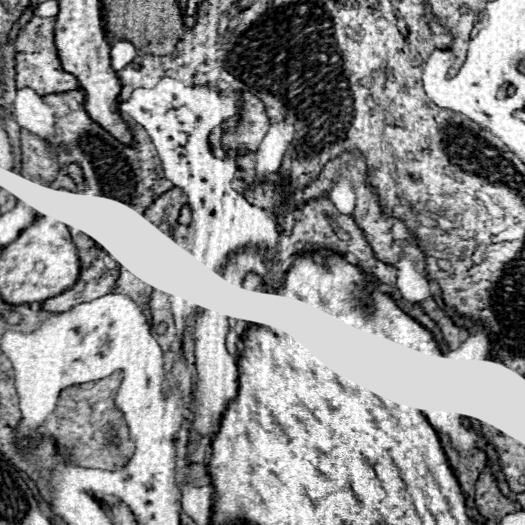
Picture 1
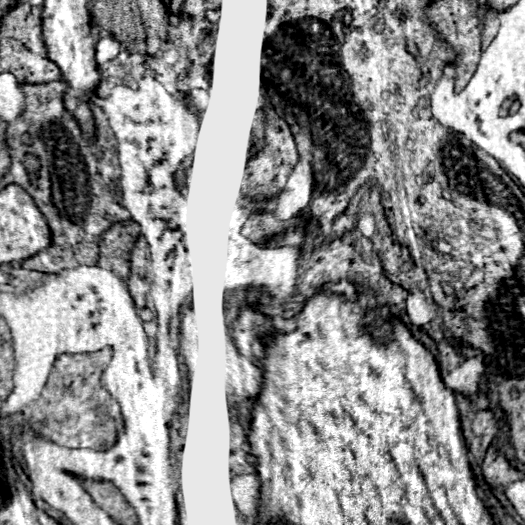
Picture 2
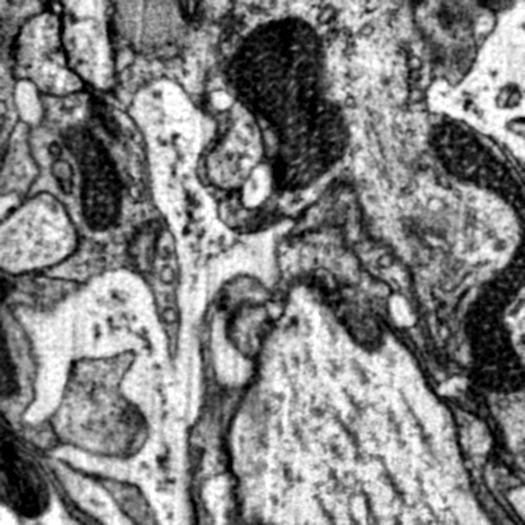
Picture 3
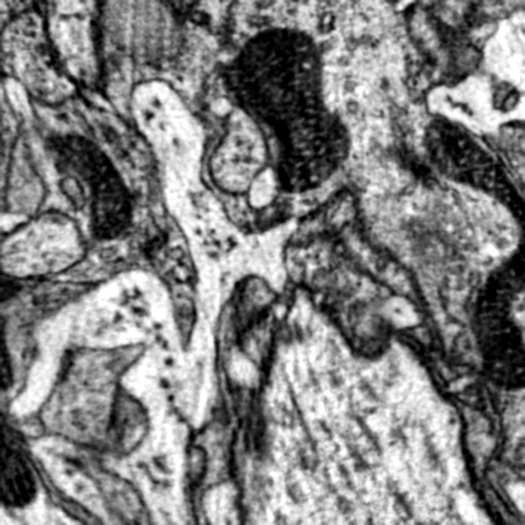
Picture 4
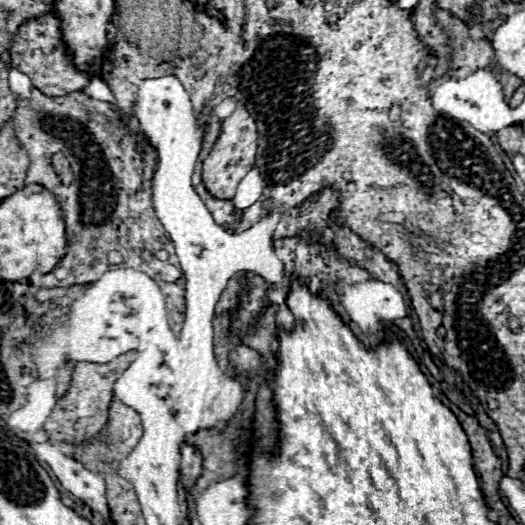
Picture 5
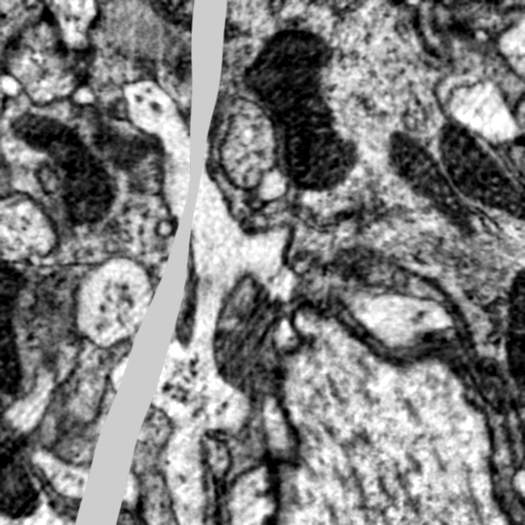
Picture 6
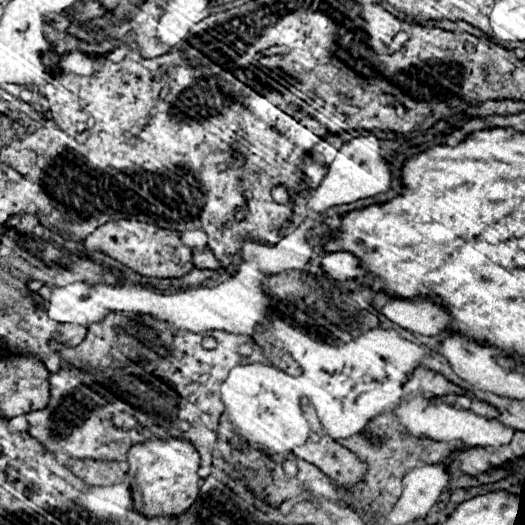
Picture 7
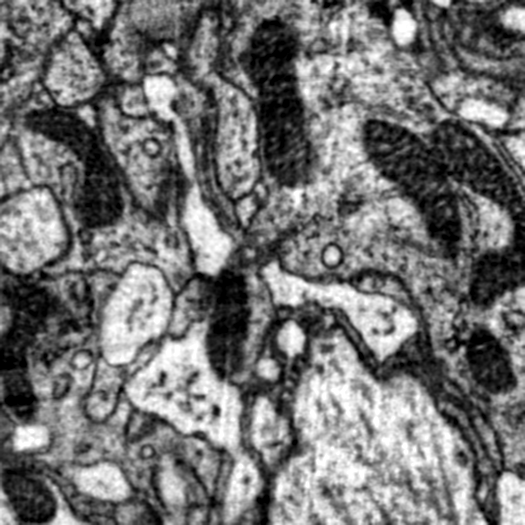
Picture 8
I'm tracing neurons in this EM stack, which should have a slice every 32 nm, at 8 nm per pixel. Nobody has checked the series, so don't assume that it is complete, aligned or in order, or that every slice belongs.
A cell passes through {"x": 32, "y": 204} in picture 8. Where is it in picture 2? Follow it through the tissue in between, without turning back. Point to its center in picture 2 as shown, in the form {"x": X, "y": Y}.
{"x": 10, "y": 227}

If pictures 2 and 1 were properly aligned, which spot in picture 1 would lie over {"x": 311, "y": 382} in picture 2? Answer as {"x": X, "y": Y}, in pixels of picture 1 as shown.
{"x": 284, "y": 388}

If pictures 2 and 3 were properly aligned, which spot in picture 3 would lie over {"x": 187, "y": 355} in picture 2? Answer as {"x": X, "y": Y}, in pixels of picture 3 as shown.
{"x": 211, "y": 356}

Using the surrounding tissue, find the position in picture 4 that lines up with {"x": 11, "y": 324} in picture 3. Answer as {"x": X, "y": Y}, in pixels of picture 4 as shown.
{"x": 8, "y": 318}

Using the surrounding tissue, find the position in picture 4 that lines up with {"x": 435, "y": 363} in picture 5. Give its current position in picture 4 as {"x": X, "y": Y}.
{"x": 448, "y": 368}

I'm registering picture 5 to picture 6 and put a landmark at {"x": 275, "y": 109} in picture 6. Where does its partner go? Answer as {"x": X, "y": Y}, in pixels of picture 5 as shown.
{"x": 263, "y": 109}

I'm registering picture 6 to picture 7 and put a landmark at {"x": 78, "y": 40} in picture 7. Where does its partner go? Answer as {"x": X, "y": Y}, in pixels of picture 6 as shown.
{"x": 426, "y": 13}

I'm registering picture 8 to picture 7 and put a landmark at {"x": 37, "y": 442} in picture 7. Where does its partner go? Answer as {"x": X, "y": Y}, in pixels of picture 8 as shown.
{"x": 21, "y": 108}

